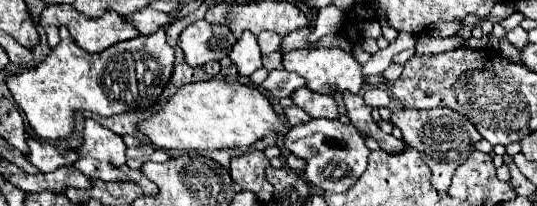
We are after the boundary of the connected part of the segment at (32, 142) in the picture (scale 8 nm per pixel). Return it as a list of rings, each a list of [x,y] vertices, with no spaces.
[[[28,138],[26,144],[30,146],[26,160],[34,164],[40,172],[50,172],[50,170],[56,170],[58,166],[72,165],[78,160],[78,154],[74,150],[56,146],[54,142],[48,142],[48,140]]]

